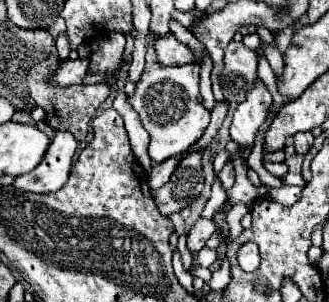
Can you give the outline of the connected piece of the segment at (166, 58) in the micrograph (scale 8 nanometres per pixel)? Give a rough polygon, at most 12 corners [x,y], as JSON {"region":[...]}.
{"region":[[172,33],[154,45],[156,59],[164,67],[194,61],[190,47]]}

